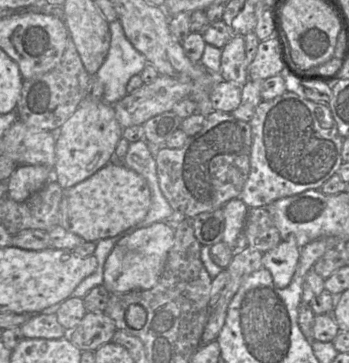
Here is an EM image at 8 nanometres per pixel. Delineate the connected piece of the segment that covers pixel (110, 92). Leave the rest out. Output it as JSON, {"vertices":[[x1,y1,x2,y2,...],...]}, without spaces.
{"vertices":[[119,20,109,23,110,46,108,54,95,76,104,87,102,100,115,105,127,95,129,79,140,74,147,60,126,38]]}

